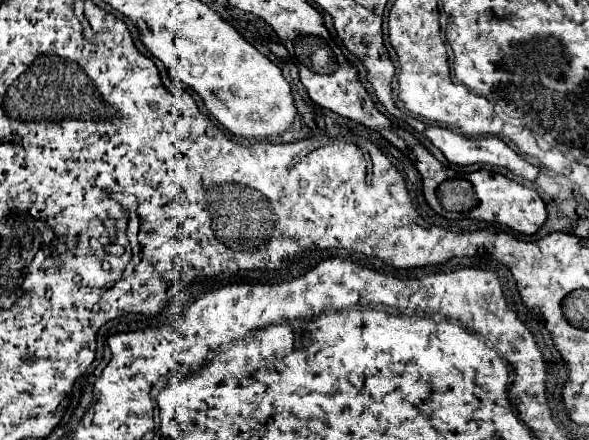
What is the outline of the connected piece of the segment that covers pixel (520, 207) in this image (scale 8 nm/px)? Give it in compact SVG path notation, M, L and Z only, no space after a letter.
M481 169L475 173L467 175L469 183L475 187L479 203L475 209L471 209L467 215L471 219L483 219L483 221L499 221L503 225L509 225L511 229L525 233L525 235L535 235L547 221L547 205L539 197L535 189L523 187L517 181L507 179L505 175L497 173L497 177L490 171Z

